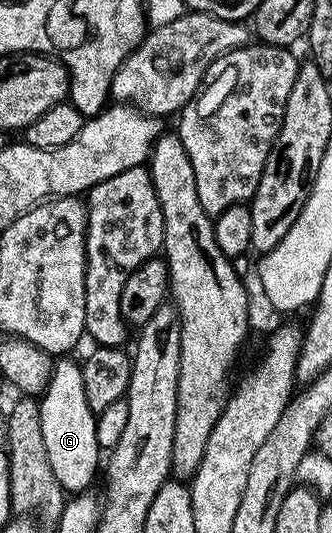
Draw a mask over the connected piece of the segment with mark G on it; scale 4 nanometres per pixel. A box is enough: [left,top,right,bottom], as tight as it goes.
[39,359,103,495]

